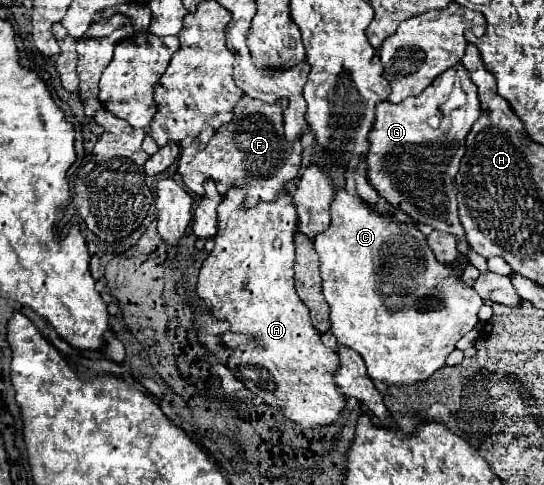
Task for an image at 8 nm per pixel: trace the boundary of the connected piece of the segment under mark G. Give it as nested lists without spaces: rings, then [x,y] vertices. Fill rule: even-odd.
[[[457,64],[437,76],[419,96],[405,98],[399,104],[386,100],[379,102],[369,132],[369,152],[365,156],[369,168],[367,180],[377,194],[395,210],[415,218],[415,222],[455,234],[459,240],[457,250],[463,256],[467,256],[467,242],[457,218],[455,174],[465,154],[465,136],[479,114],[477,88],[467,70]]]

